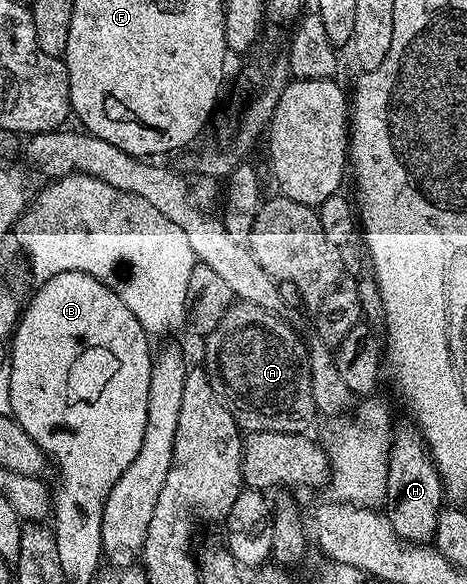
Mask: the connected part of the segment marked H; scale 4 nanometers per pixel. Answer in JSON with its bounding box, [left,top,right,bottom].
[385,432,445,542]

